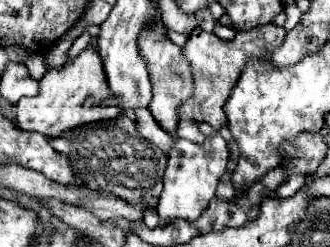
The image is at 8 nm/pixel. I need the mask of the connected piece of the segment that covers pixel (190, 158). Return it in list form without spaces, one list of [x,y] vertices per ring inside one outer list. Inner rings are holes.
[[[206,122],[200,123],[199,128],[202,128],[206,136],[204,146],[178,138],[168,154],[164,190],[160,194],[160,204],[158,204],[158,214],[162,220],[178,220],[178,218],[196,220],[202,214],[202,210],[208,206],[210,198],[214,198],[216,186],[222,174],[226,172],[228,148],[224,138]]]

